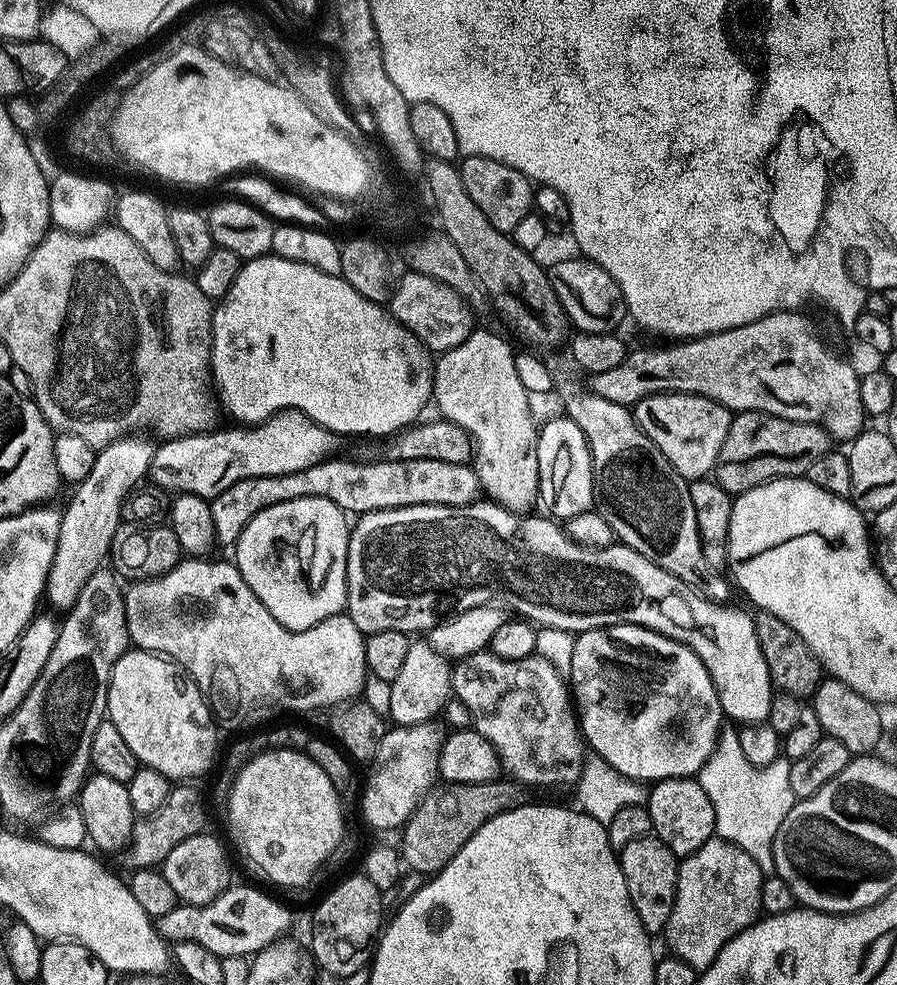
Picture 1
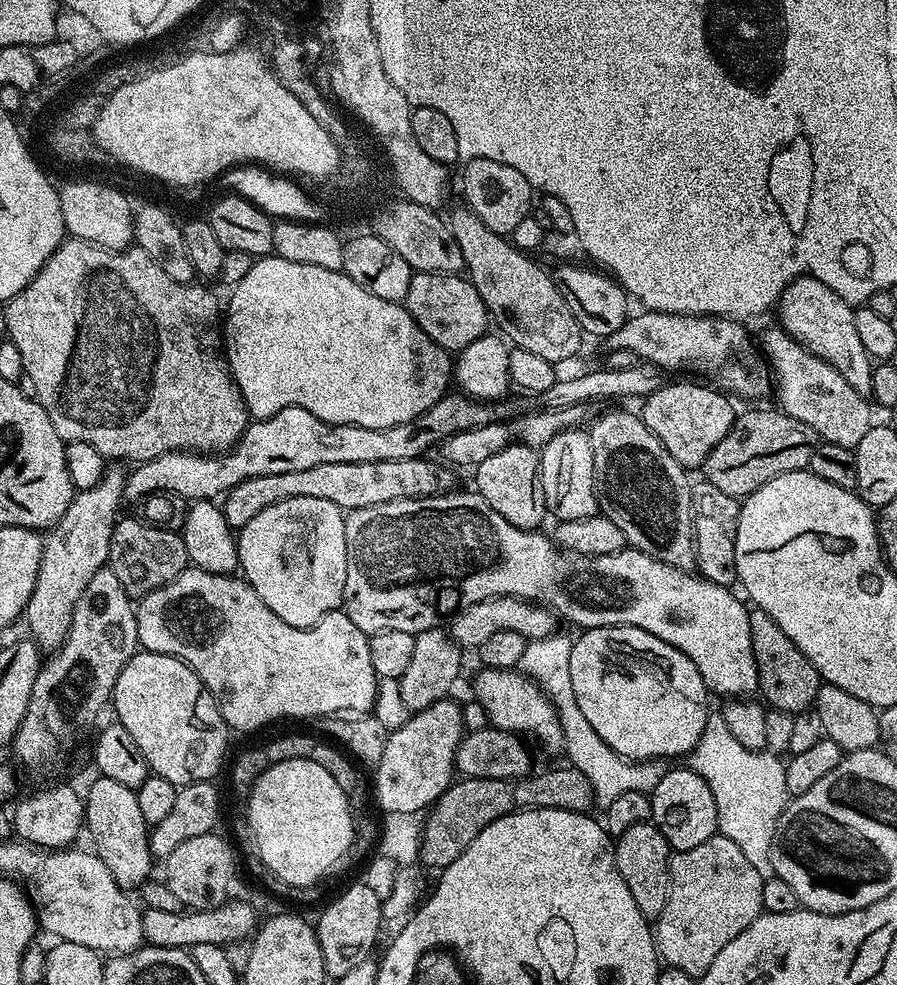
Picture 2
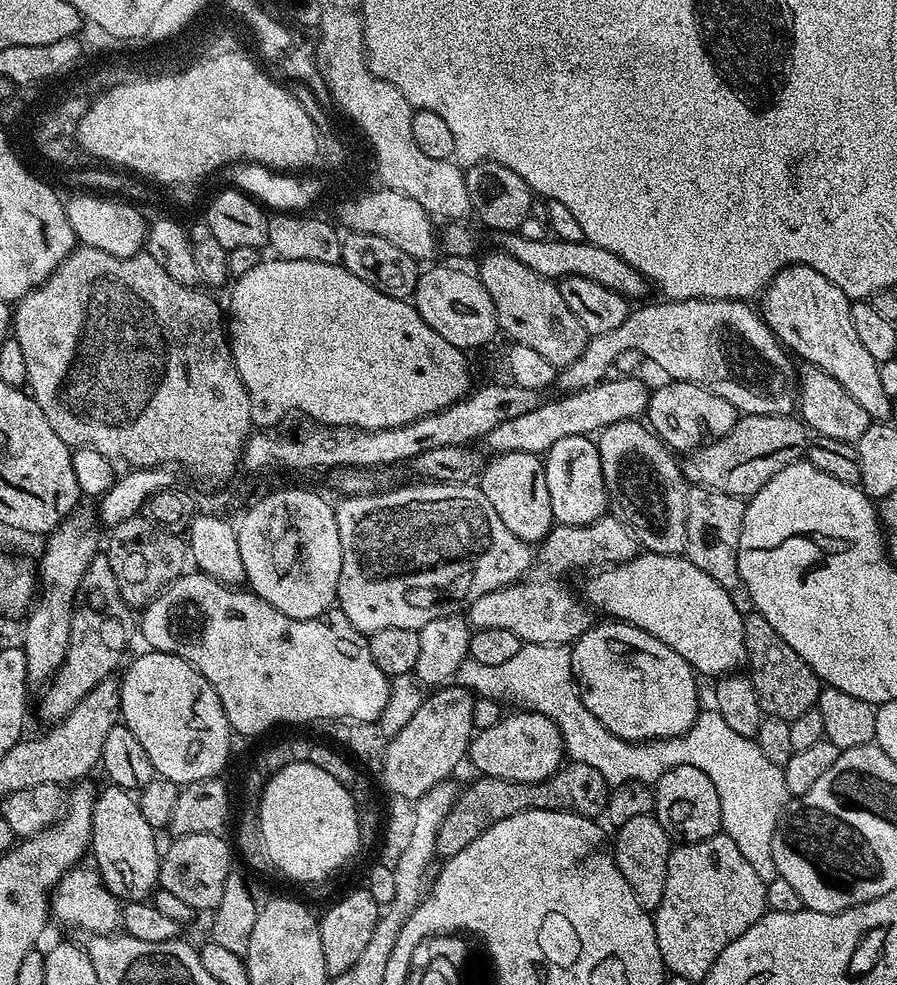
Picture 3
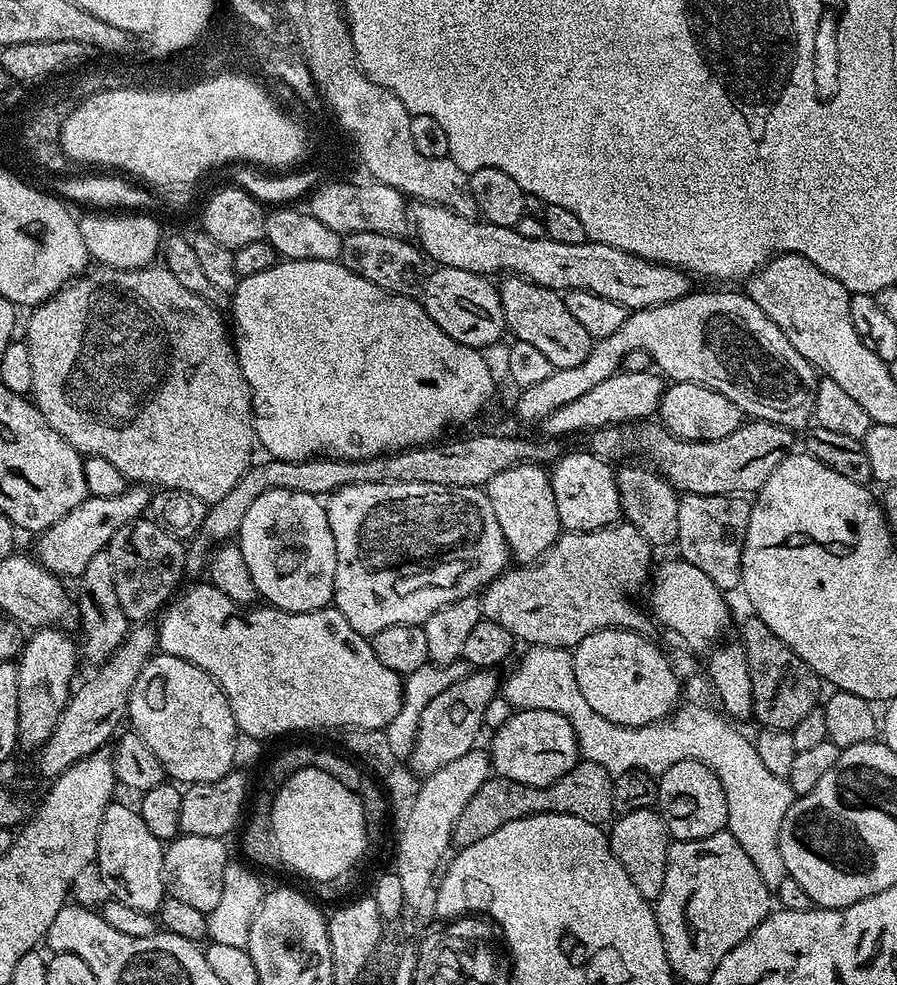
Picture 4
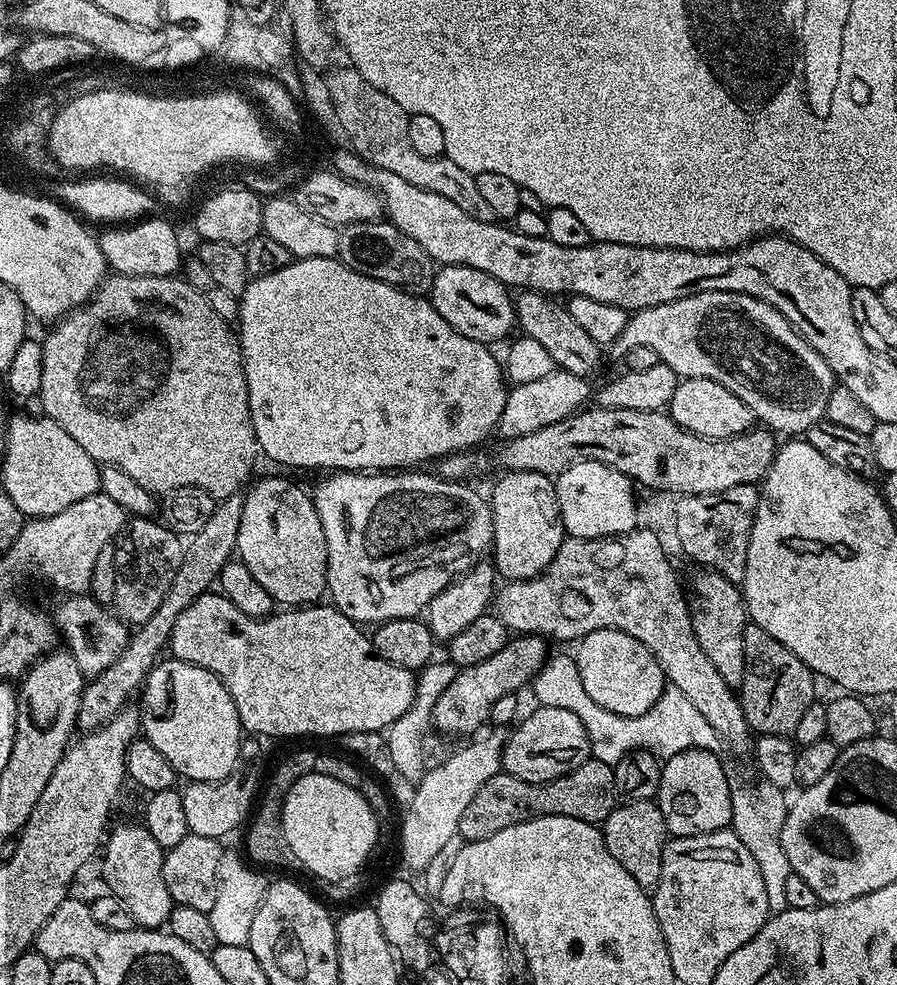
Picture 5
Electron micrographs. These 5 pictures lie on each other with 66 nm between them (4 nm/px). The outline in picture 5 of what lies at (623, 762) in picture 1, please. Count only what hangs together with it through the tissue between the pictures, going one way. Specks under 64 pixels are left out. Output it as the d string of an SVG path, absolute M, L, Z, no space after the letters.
M594 630L583 636L575 648L578 678L582 678L586 694L590 694L590 698L594 698L602 710L623 716L641 716L650 710L650 706L654 706L654 702L658 702L665 690L664 672L654 654L650 654L642 642L622 630Z

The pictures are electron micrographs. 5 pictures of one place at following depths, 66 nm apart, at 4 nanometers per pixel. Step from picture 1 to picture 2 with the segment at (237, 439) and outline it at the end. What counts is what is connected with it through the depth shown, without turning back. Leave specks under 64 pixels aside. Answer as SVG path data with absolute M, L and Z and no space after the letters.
M449 394L444 396L434 406L430 406L430 410L426 410L422 414L418 414L410 422L402 422L398 426L386 426L385 428L367 428L366 426L358 426L357 424L327 424L324 420L319 420L314 414L310 414L310 410L305 408L299 408L298 406L290 406L289 408L283 408L278 410L278 414L274 414L270 418L265 420L252 420L249 423L248 429L240 435L240 440L233 448L228 449L227 452L221 452L219 454L201 454L198 452L167 452L162 454L158 458L150 458L149 460L137 463L133 472L127 473L124 482L124 500L130 502L130 500L136 500L136 502L143 501L144 497L151 496L153 494L171 494L173 496L181 496L186 502L194 500L210 500L215 501L217 498L223 497L234 486L238 486L240 480L246 478L258 478L262 474L290 474L290 470L310 470L314 466L327 466L334 462L394 462L397 458L414 458L415 456L423 457L428 454L428 451L435 449L437 446L444 443L446 438L450 438L454 434L459 432L465 432L471 428L477 428L479 424L491 424L497 419L496 412L491 403L477 402L463 394Z

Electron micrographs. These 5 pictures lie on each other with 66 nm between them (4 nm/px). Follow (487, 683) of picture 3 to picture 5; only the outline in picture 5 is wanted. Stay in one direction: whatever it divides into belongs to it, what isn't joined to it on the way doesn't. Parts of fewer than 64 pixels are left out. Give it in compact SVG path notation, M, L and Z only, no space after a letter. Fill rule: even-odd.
M549 655L541 666L540 672L530 681L530 689L536 695L535 703L545 708L565 708L578 718L582 718L582 726L586 726L586 734L590 738L591 759L598 762L616 765L621 758L631 752L650 752L657 758L667 758L674 754L682 754L691 748L701 748L707 752L716 752L721 747L720 735L702 718L696 709L682 694L682 690L668 686L663 694L641 716L623 716L610 710L602 710L586 689L582 687L582 678L578 678L578 666L571 655ZM757 782L752 784L736 784L732 789L732 822L731 831L750 850L754 862L758 862L758 870L762 870L762 883L766 886L766 902L769 913L783 912L788 907L786 902L786 881L793 872L790 858L786 858L786 850L780 845L780 835L785 818L788 817L789 805L784 804L785 793L773 784Z

